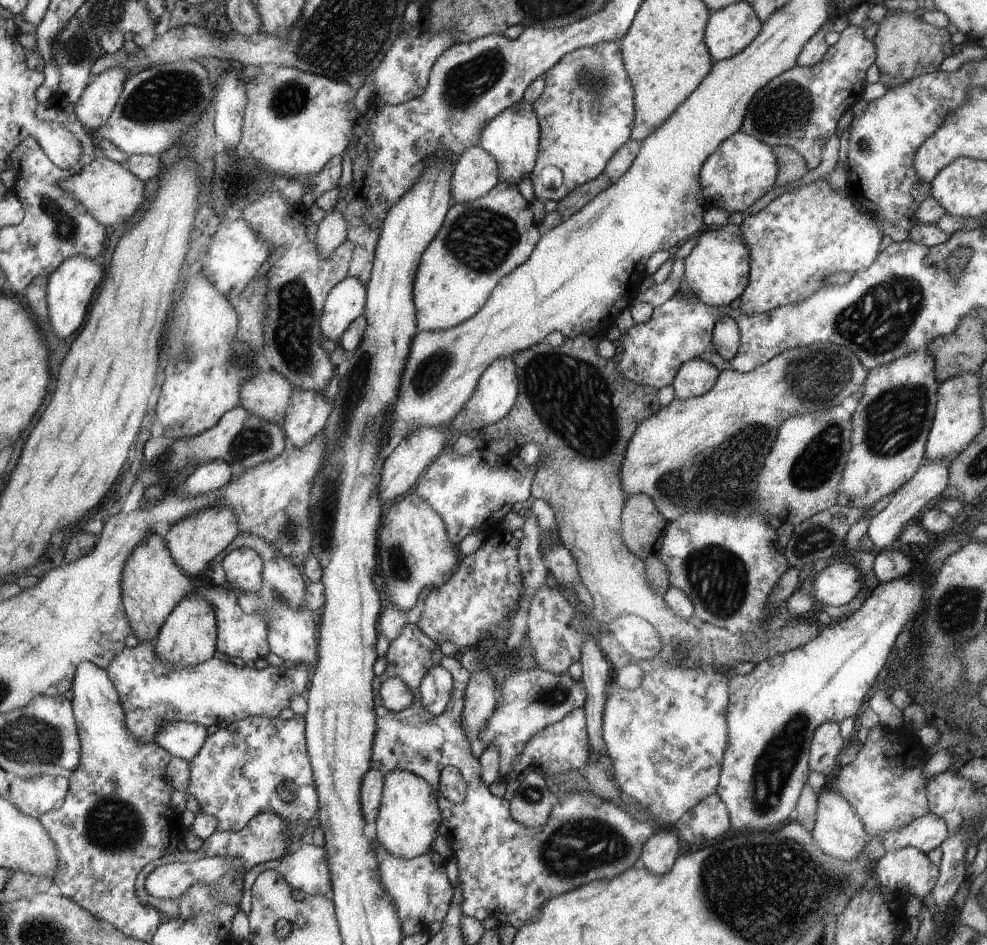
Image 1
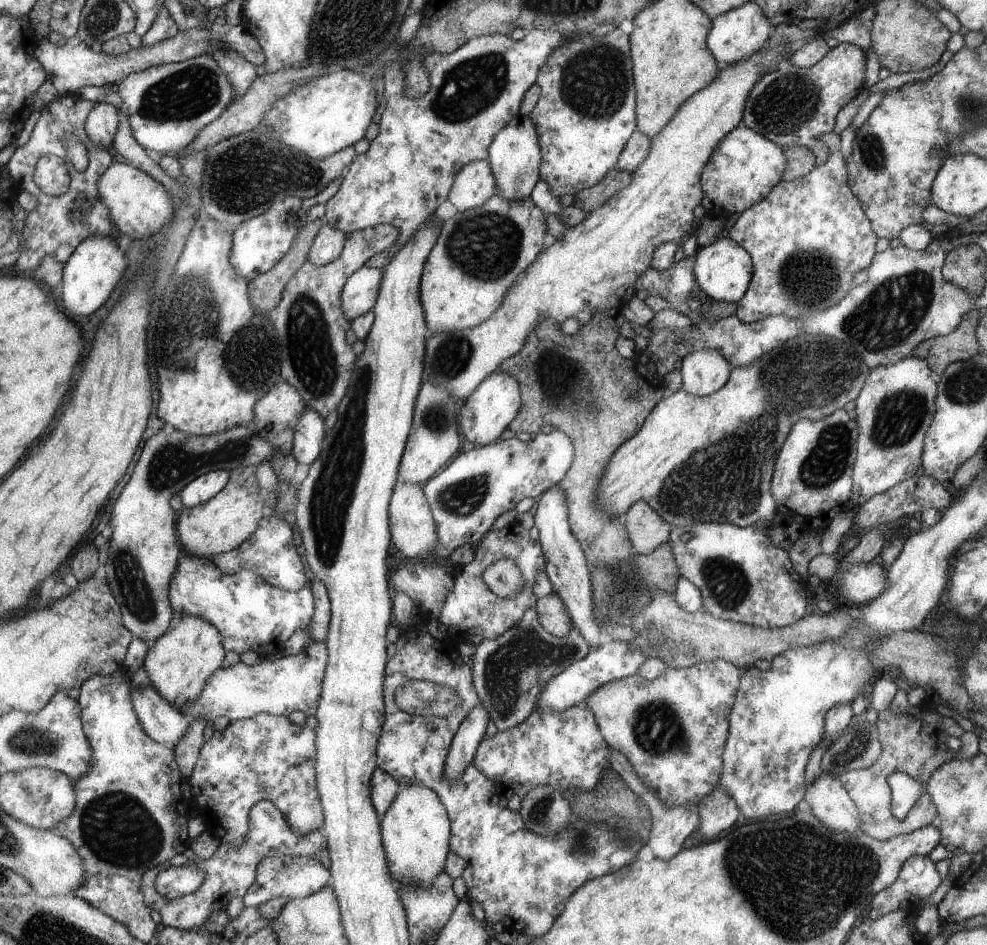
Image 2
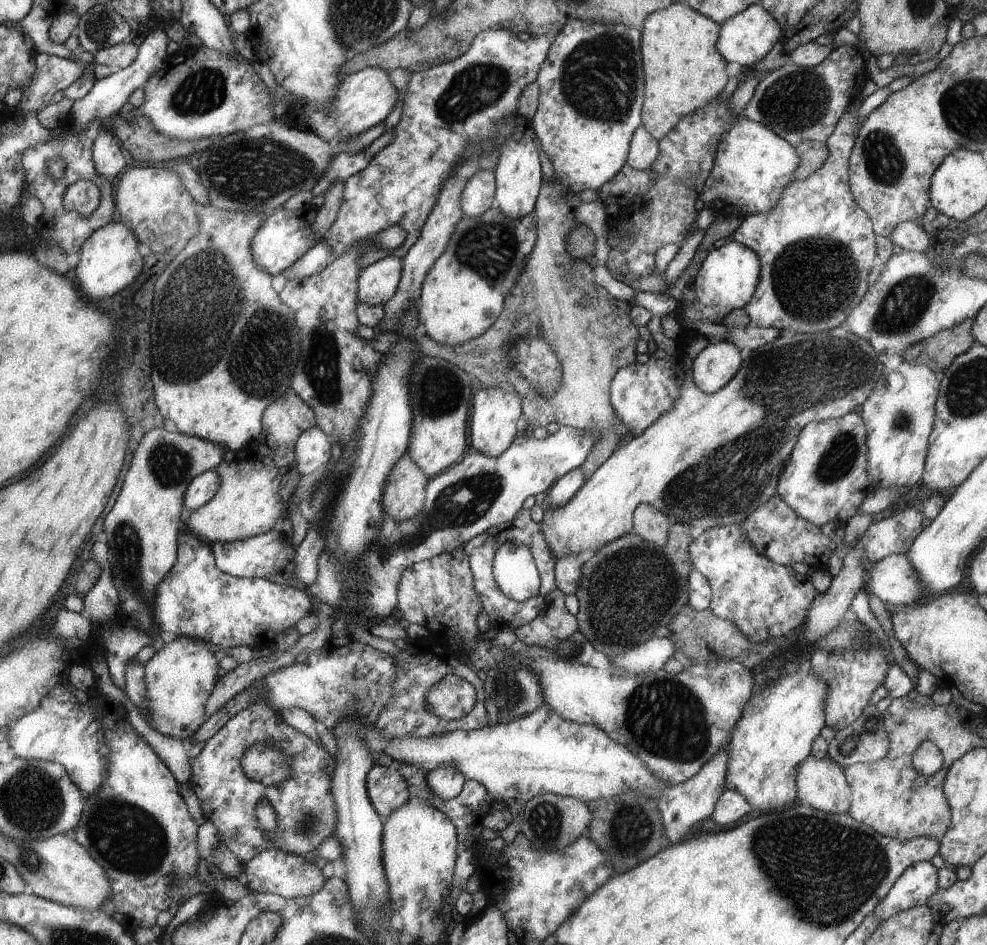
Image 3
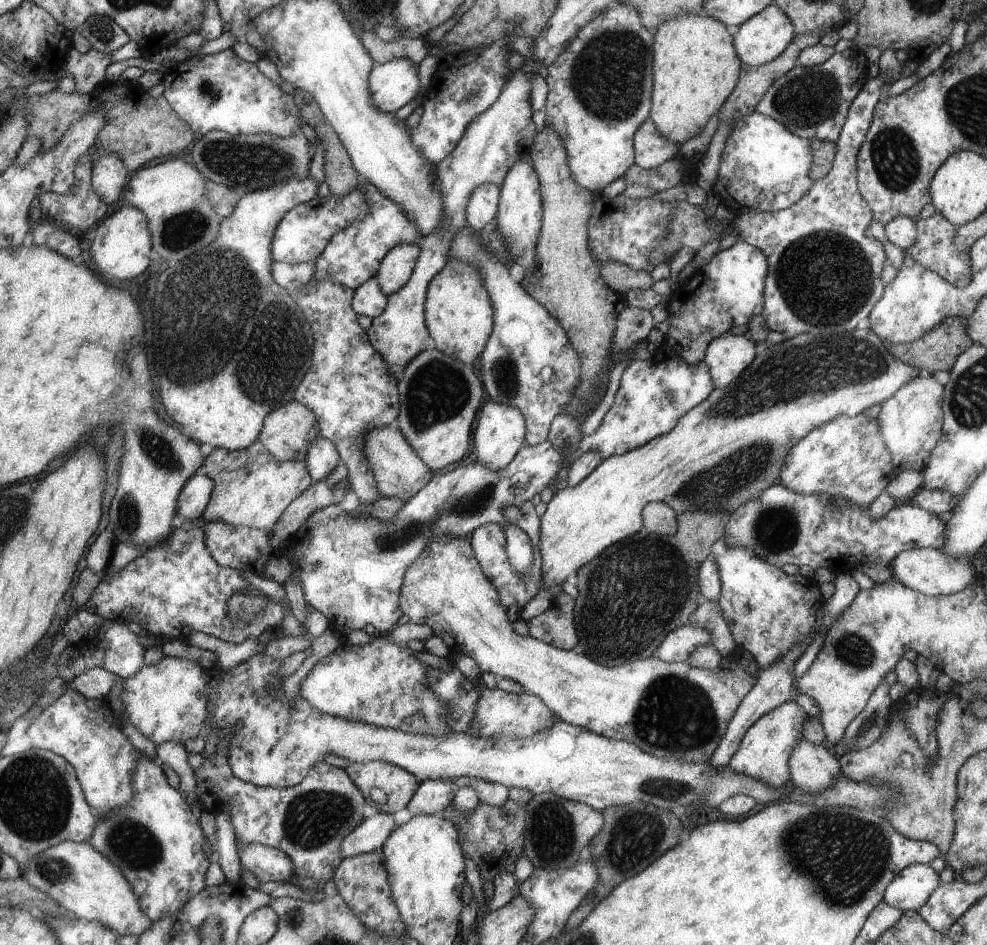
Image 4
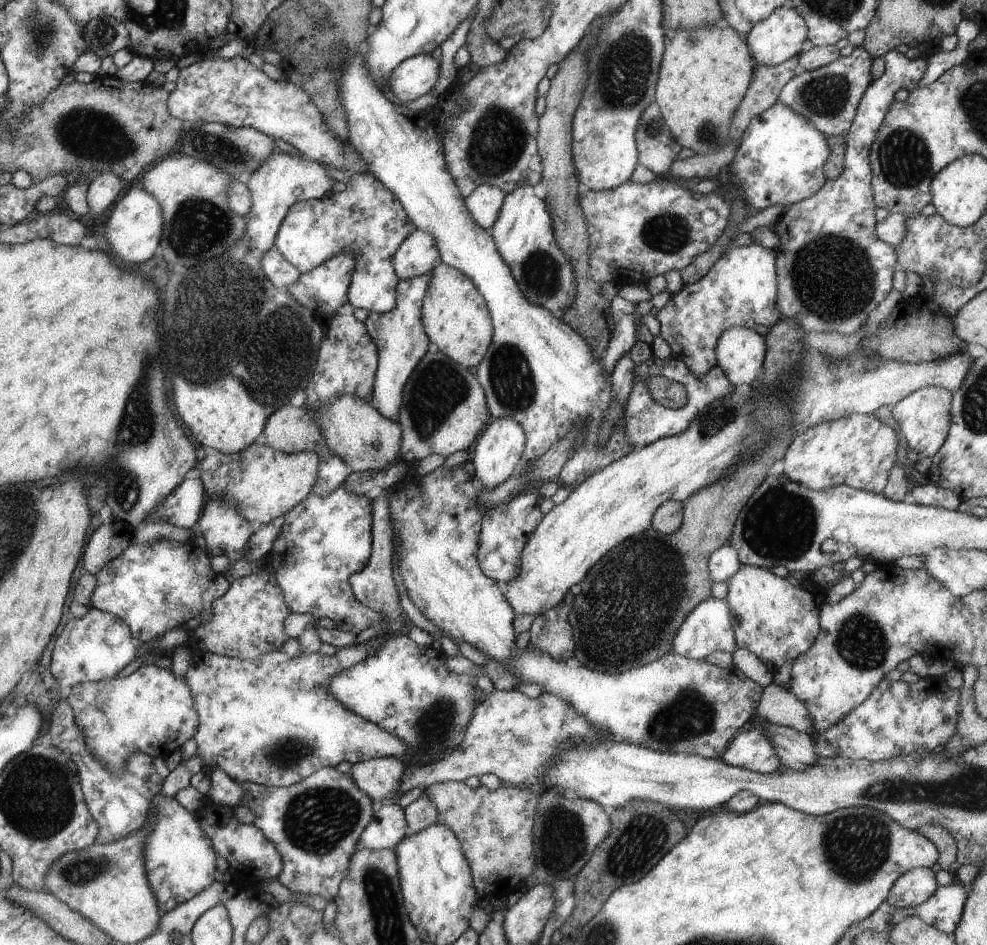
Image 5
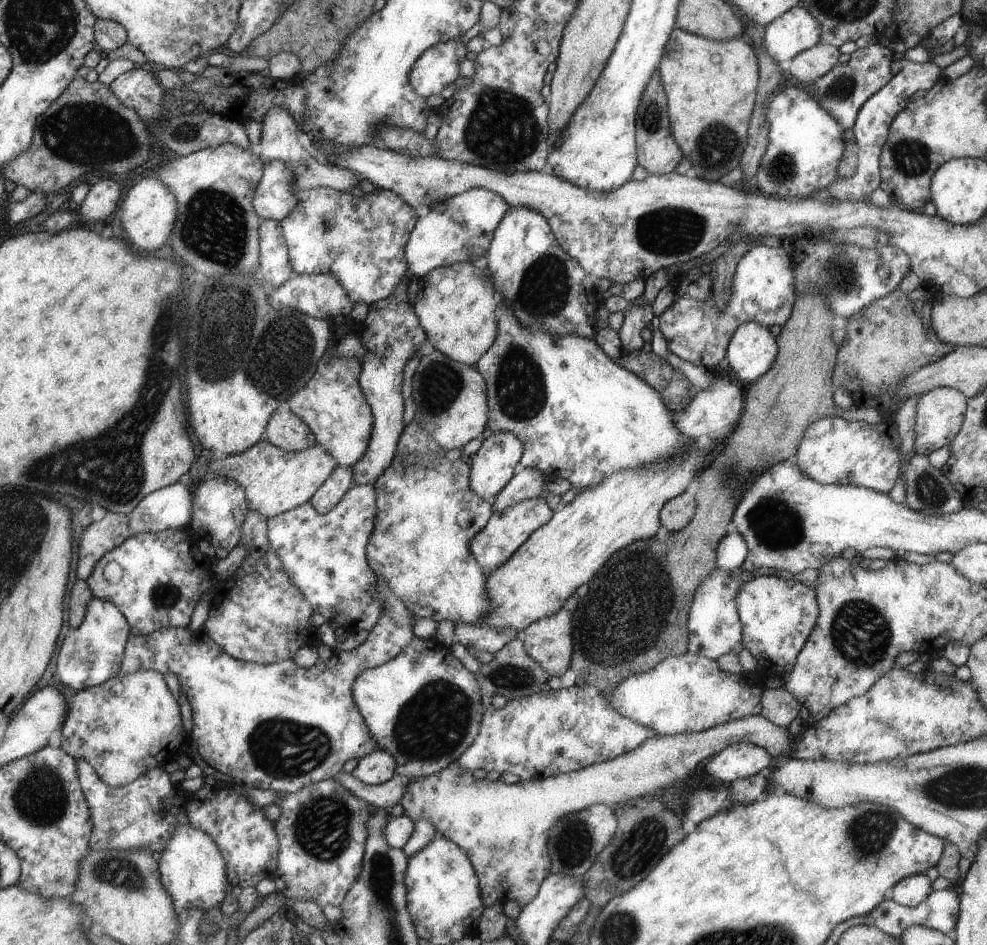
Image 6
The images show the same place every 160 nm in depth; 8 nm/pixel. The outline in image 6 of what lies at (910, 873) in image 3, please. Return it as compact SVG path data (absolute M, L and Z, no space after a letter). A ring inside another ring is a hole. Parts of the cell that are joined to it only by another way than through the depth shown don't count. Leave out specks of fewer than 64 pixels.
M926 873L907 876L890 889L889 897L898 904L915 907L931 895L931 884Z

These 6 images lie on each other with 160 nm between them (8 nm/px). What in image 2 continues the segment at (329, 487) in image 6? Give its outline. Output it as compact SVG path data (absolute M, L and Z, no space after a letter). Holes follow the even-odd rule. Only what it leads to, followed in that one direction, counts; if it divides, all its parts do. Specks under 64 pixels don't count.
M305 408L295 426L294 450L291 454L300 464L314 464L323 452L326 428L324 418L314 409Z

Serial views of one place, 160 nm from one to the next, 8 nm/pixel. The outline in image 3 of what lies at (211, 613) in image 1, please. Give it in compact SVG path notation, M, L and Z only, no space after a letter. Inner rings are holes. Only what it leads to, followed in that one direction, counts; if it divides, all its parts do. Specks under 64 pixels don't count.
M176 637L145 663L145 713L147 723L159 733L189 741L207 719L207 700L223 673L214 649L196 638Z

